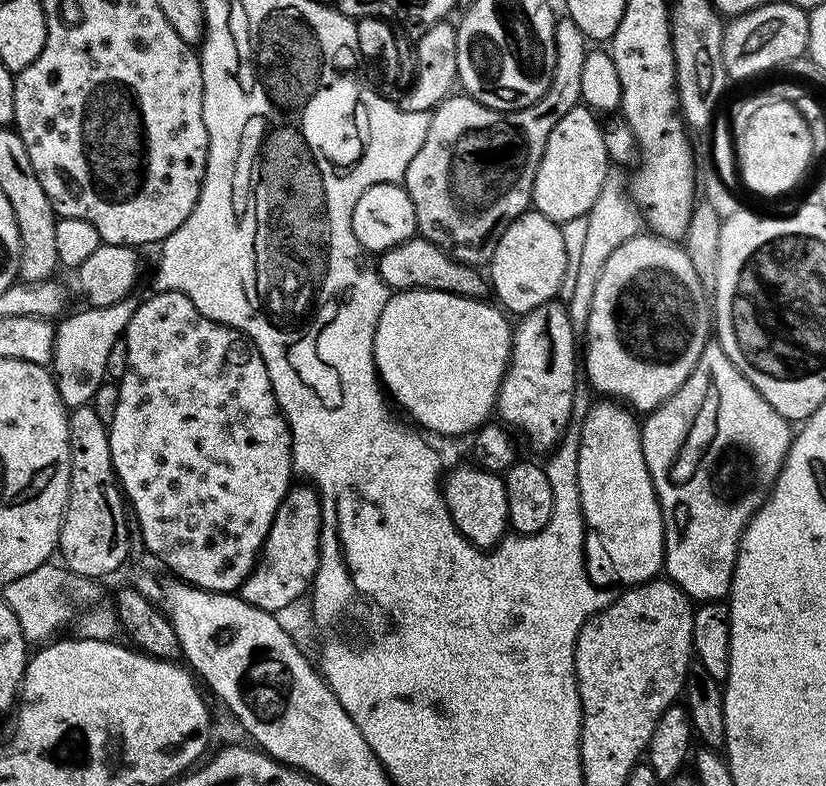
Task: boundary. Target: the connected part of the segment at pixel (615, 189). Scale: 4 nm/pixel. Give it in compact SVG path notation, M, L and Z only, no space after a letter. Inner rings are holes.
M612 166L608 169L608 174L603 180L602 190L594 206L588 211L587 236L583 245L583 255L579 264L577 286L573 293L572 300L567 303L568 313L570 314L571 328L578 338L585 337L588 333L590 303L593 301L594 289L598 278L601 277L602 270L605 269L606 262L610 255L618 246L629 240L630 237L639 235L643 227L643 213L629 196L628 176L625 169L620 166Z

